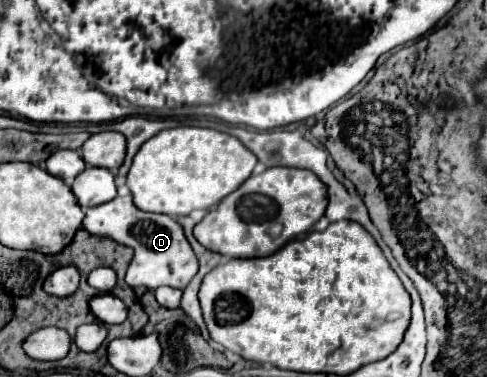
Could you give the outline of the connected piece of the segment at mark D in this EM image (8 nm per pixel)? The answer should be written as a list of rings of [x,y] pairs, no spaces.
[[[131,195],[115,197],[113,201],[109,201],[105,205],[87,209],[85,219],[83,219],[83,229],[91,235],[109,237],[121,245],[133,243],[129,247],[133,247],[135,257],[133,257],[133,261],[127,269],[127,277],[125,277],[125,281],[131,287],[145,285],[147,289],[157,289],[161,285],[169,285],[169,287],[185,289],[185,285],[189,285],[189,281],[195,277],[195,273],[199,269],[197,257],[195,257],[189,241],[185,239],[183,227],[169,215],[139,211],[133,205]]]

